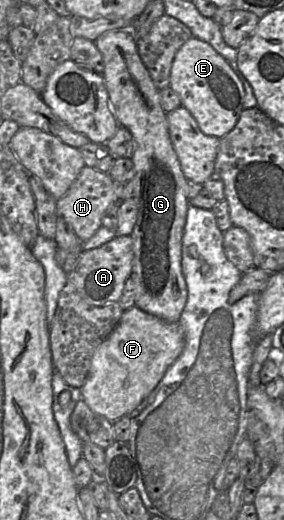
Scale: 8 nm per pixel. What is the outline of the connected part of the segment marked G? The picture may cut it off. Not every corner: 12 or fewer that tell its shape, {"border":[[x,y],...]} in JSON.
{"border":[[129,29],[94,43],[131,159],[135,305],[176,323],[187,179]]}

